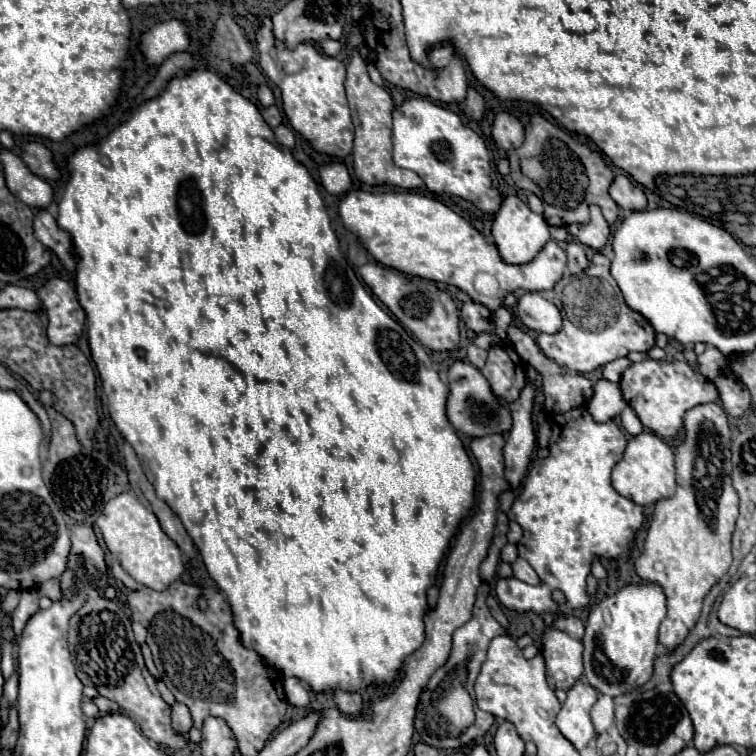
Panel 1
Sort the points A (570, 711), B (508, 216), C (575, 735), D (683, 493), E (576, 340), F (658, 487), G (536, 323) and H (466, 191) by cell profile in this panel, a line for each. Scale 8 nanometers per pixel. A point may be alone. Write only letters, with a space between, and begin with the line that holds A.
A C
B
D
E
F
G
H

